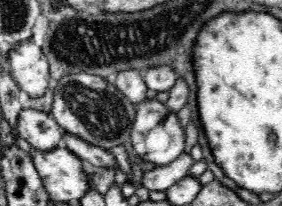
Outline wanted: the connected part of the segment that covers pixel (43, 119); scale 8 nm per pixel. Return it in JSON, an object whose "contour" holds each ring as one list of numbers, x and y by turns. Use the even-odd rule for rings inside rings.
{"contour":[[23,109,20,112,16,129,18,129,19,136,26,139,32,149,40,151,41,154,52,153,65,143,64,128,58,125,51,114,43,111]]}

